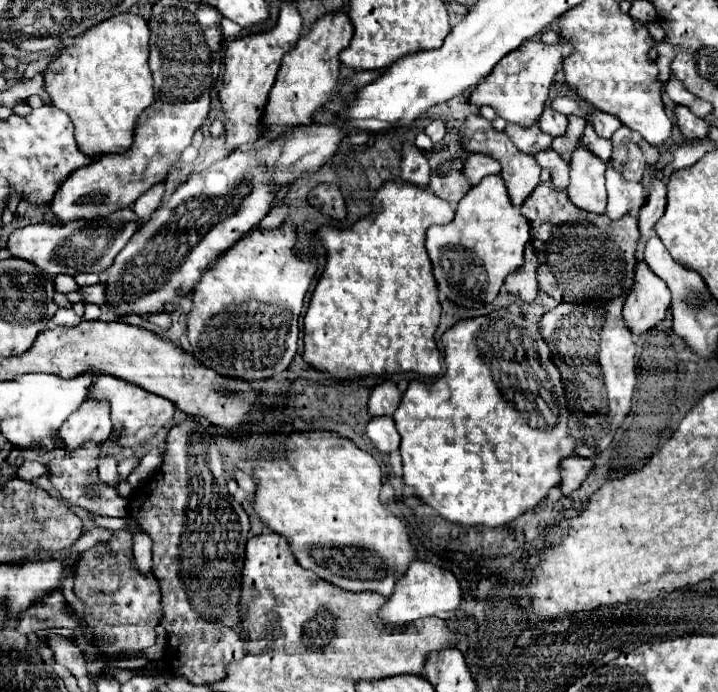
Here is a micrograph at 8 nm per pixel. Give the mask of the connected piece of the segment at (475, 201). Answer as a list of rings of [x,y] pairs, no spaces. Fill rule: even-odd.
[[[499,175],[485,177],[461,199],[455,219],[449,225],[427,229],[425,249],[431,259],[437,289],[445,299],[461,307],[493,303],[505,277],[523,267],[523,249],[529,239],[529,223],[519,207],[511,205],[503,179]]]

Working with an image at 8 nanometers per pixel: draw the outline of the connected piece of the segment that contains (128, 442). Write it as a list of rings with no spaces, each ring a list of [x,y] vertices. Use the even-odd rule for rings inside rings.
[[[99,375],[99,379],[91,387],[91,397],[95,397],[95,399],[107,397],[107,401],[111,401],[113,429],[119,431],[117,443],[125,445],[125,447],[137,447],[143,441],[147,441],[149,437],[153,437],[161,427],[165,427],[169,423],[169,419],[173,419],[173,413],[175,413],[175,405],[171,401],[167,401],[155,393],[149,393],[135,383],[127,383],[123,379],[115,379],[111,375]]]

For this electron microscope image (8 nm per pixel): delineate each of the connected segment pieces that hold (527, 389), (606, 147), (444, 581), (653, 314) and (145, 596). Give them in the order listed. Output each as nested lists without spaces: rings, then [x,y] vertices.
[[[507,309],[493,313],[491,317],[477,317],[477,319],[467,319],[459,321],[455,327],[447,329],[441,337],[443,343],[443,353],[445,353],[445,375],[435,379],[431,385],[423,383],[409,383],[409,389],[405,391],[399,409],[393,415],[393,421],[397,425],[397,431],[401,435],[401,457],[403,457],[403,481],[405,485],[411,485],[415,489],[415,495],[429,507],[433,507],[443,519],[457,523],[461,527],[469,525],[485,525],[485,527],[501,527],[523,515],[525,511],[531,511],[537,507],[539,501],[545,499],[551,487],[559,485],[561,475],[559,475],[559,463],[569,457],[575,449],[573,437],[569,437],[567,421],[569,421],[569,411],[567,411],[567,401],[565,401],[565,389],[561,383],[561,375],[557,367],[551,361],[551,353],[543,337],[539,335],[539,327],[531,325],[525,317],[513,315]]]
[[[587,123],[585,131],[583,131],[583,145],[585,145],[591,153],[595,153],[601,161],[609,163],[609,159],[611,159],[611,141],[599,137],[599,135],[595,133],[595,129],[593,129],[591,123]]]
[[[411,561],[405,575],[401,575],[397,579],[393,593],[387,597],[387,603],[379,609],[379,619],[389,625],[401,627],[401,625],[411,623],[415,619],[421,619],[421,617],[453,611],[459,605],[461,605],[461,587],[451,571],[439,569],[433,563]]]
[[[639,261],[635,271],[635,285],[623,305],[623,321],[633,335],[641,335],[657,327],[667,313],[671,293],[667,285]]]
[[[129,527],[115,531],[109,541],[95,545],[79,557],[75,595],[83,603],[87,625],[95,631],[95,635],[107,635],[107,645],[101,649],[107,655],[129,655],[151,647],[155,643],[155,627],[163,617],[161,589],[155,575],[141,573],[131,561],[133,531]]]

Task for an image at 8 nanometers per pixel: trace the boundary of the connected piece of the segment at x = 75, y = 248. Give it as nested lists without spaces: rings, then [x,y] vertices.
[[[133,207],[119,209],[99,219],[79,219],[71,223],[37,223],[17,229],[9,237],[13,257],[35,263],[45,273],[103,273],[111,267],[117,253],[139,229]]]

